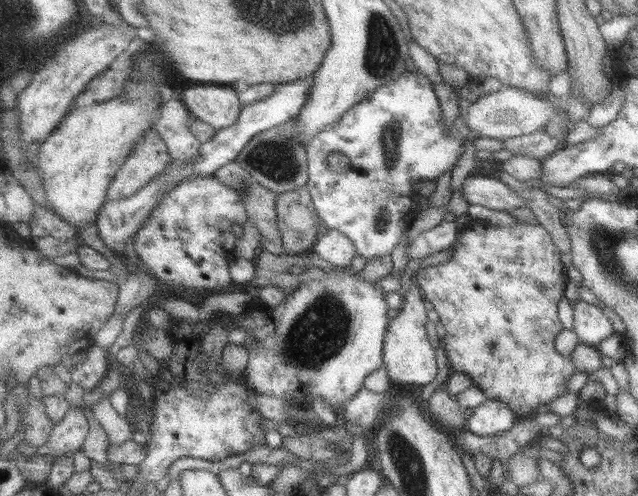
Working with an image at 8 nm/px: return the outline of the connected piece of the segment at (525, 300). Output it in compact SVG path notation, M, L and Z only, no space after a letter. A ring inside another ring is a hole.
M474 218L459 233L458 242L453 247L453 256L449 261L426 266L420 269L419 273L414 277L420 288L424 290L427 300L433 303L435 310L438 311L442 319L443 325L446 327L447 335L444 342L452 367L451 371L468 373L475 380L475 385L480 386L491 399L503 401L508 405L509 409L518 415L533 416L538 405L549 403L556 399L556 397L560 397L562 393L566 393L566 384L576 372L570 355L562 357L554 349L554 337L562 329L562 324L558 321L558 301L565 297L566 282L571 276L569 270L560 262L561 254L558 247L554 244L550 233L541 224L534 225L518 222L516 225L512 225L512 227L504 227L504 225L496 225L496 223L490 223L490 221Z

